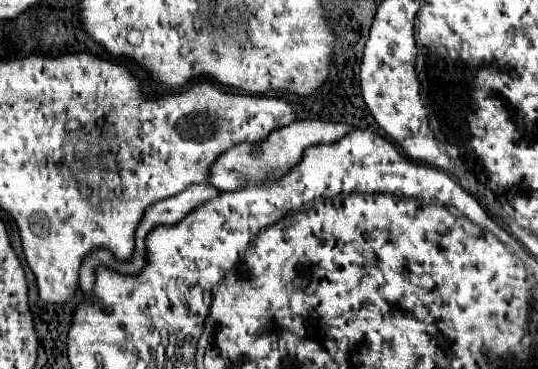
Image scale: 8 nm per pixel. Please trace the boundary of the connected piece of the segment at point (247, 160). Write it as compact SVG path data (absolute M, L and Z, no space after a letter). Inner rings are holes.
M293 121L287 127L275 129L269 133L261 145L235 145L233 149L221 153L221 157L211 165L209 171L209 183L215 185L221 191L233 191L241 189L247 181L261 181L261 179L275 179L285 175L297 161L303 157L303 151L311 145L319 143L331 143L347 135L353 127L343 125L343 123L325 123L325 121Z

